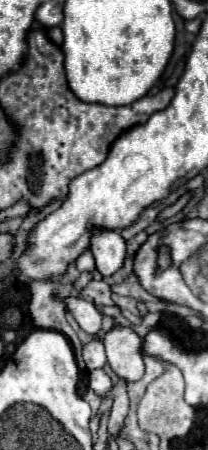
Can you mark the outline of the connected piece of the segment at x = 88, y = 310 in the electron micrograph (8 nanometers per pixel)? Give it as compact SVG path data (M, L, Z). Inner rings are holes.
M67 296L67 298L61 298L65 310L69 310L73 314L73 318L77 320L77 324L89 332L89 334L97 334L101 330L101 314L99 310L95 308L93 302L87 302L83 298L73 298L73 296Z

